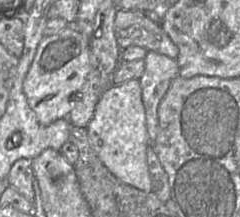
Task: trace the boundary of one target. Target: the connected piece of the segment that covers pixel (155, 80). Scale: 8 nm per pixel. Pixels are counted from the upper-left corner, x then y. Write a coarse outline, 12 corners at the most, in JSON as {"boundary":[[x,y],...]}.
{"boundary":[[147,51],[139,82],[148,138],[158,107],[178,75],[176,59]]}

